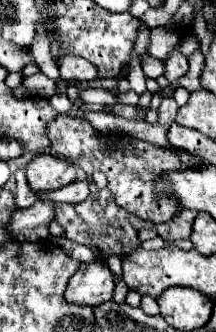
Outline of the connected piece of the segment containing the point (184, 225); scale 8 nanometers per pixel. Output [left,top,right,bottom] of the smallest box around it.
[154,210,198,240]

